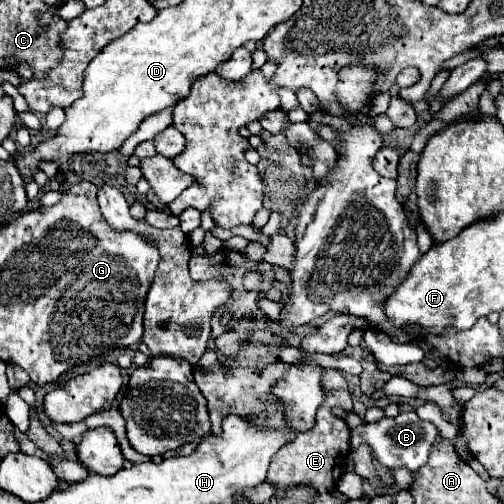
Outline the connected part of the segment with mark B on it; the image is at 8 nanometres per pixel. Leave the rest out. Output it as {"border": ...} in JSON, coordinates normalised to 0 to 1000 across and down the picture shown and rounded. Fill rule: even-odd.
{"border":[[[798,817],[786,829],[758,829],[746,841],[718,841],[718,869],[742,893],[750,917],[770,933],[802,925],[821,937],[849,917],[849,897],[865,869],[865,845],[833,833],[825,817]]]}

